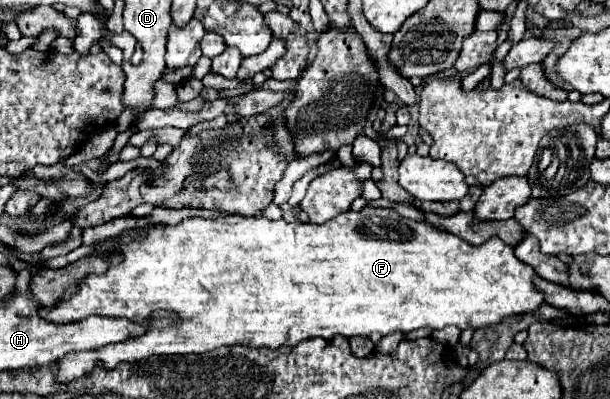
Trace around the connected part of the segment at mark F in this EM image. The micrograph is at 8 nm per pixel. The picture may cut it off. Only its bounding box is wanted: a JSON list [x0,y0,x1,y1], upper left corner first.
[38,205,544,383]

